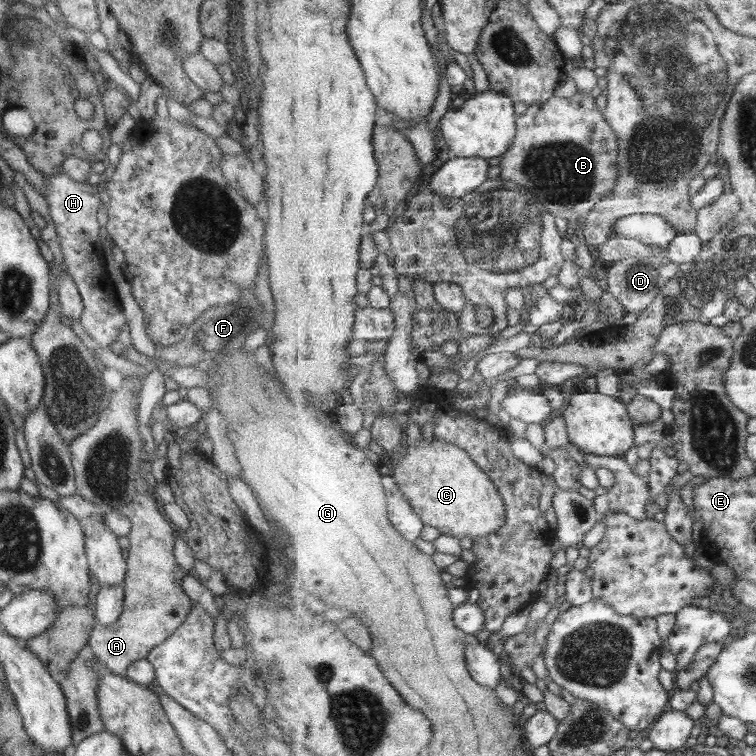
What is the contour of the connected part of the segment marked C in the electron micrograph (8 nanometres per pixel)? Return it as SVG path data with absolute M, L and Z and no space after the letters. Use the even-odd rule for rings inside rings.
M434 437L430 441L420 439L418 445L406 446L404 455L393 463L388 459L388 471L397 481L400 491L405 495L413 510L425 525L434 526L441 534L457 538L487 536L496 533L506 521L504 498L490 476L460 446Z

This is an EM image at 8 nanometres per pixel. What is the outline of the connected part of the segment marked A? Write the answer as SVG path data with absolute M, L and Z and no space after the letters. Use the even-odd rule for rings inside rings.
M147 460L142 462L142 472L137 480L138 492L131 502L118 509L123 516L126 516L131 523L127 552L125 576L122 582L124 589L121 614L115 622L111 622L109 626L96 625L90 633L86 648L92 652L97 658L97 662L101 662L105 669L109 669L115 676L125 676L127 666L133 660L146 659L147 654L164 642L176 630L185 616L189 614L188 610L191 606L191 599L184 593L181 588L181 579L187 574L175 562L172 550L174 547L175 537L173 532L177 530L173 524L163 515L163 511L159 511L157 507L157 496L153 493L153 481L147 471Z

